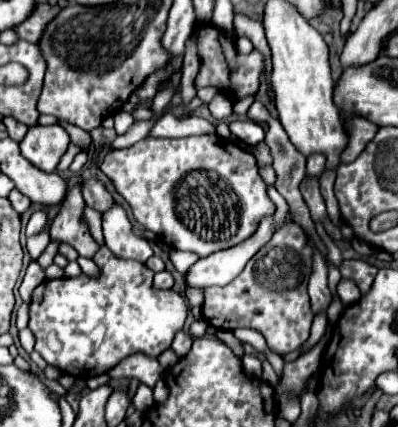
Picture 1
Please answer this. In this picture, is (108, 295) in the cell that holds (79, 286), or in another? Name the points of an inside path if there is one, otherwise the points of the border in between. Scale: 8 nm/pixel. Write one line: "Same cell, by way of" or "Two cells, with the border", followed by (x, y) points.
Same cell, by way of (88, 289)

